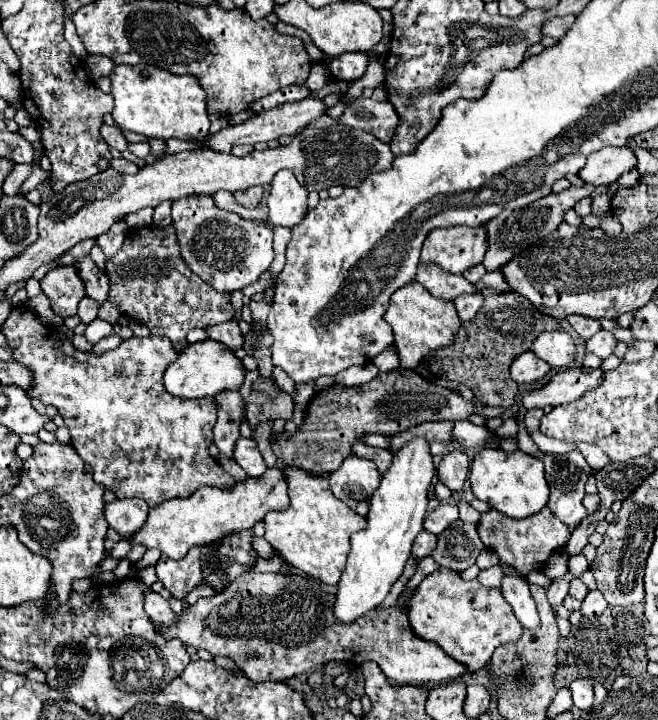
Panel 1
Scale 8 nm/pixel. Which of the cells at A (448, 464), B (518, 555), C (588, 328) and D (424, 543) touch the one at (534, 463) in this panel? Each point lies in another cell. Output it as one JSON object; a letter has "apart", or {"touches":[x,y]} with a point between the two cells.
{"A":{"touches":[469,470]},"B":{"touches":[516,518]},"C":"apart","D":"apart"}

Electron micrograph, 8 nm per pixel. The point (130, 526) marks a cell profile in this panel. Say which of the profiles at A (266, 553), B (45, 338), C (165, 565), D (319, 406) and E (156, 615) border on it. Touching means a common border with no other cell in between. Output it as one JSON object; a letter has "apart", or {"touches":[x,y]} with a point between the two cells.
{"A":"apart","B":{"touches":[136,497]},"C":"apart","D":"apart","E":"apart"}

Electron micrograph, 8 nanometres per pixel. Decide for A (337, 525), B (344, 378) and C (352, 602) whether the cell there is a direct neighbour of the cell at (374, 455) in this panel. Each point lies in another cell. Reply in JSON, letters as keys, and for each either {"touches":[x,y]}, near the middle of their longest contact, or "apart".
{"A":"apart","B":"apart","C":{"touches":[390,466]}}

